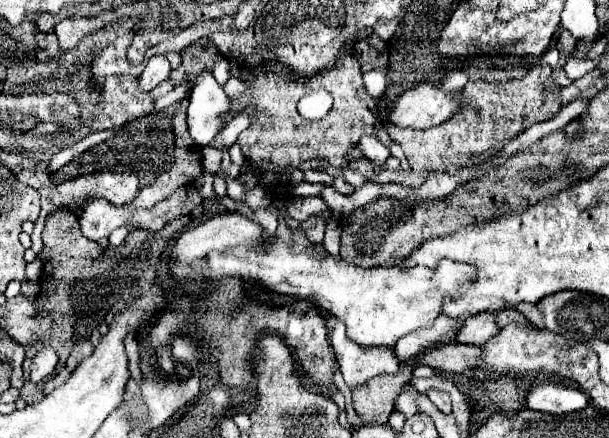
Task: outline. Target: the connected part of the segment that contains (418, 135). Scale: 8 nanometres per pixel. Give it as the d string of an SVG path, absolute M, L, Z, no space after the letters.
M477 58L475 64L465 68L471 74L471 80L461 90L463 110L455 114L451 120L429 130L411 130L395 124L387 126L391 140L403 146L405 158L413 170L443 172L447 168L459 166L467 162L471 156L481 154L493 148L495 144L517 136L525 128L553 118L561 110L561 86L555 84L553 70L549 66L537 66L519 80L491 84L481 80L483 70L487 68L489 64L483 58Z

